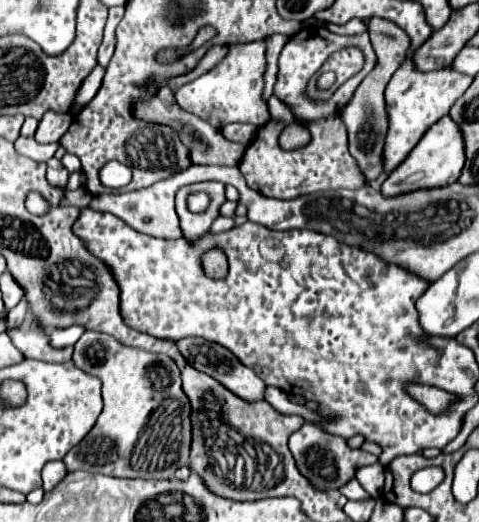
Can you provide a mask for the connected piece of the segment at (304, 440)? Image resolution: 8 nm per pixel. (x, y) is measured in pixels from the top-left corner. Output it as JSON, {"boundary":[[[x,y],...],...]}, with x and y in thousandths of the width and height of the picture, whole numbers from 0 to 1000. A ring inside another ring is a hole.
{"boundary":[[[635,812],[626,824],[618,824],[610,835],[605,835],[605,866],[618,881],[618,893],[622,900],[643,916],[651,920],[651,927],[676,943],[693,943],[693,939],[706,939],[714,927],[722,927],[727,920],[739,916],[743,900],[752,893],[764,893],[764,889],[781,889],[789,885],[789,877],[772,866],[760,866],[752,858],[731,858],[722,851],[718,839],[710,835],[693,835],[685,828],[676,828],[668,816],[660,812]]]}

